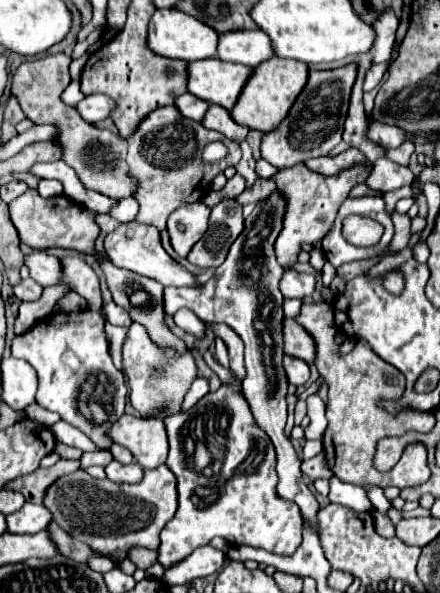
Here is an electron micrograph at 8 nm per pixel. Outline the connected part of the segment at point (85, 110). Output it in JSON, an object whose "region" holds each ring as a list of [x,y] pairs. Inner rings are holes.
{"region":[[[96,94],[96,96],[86,96],[74,108],[76,108],[76,112],[80,116],[84,116],[86,122],[96,124],[96,122],[100,122],[100,120],[104,120],[104,118],[110,116],[114,104],[104,94]]]}

